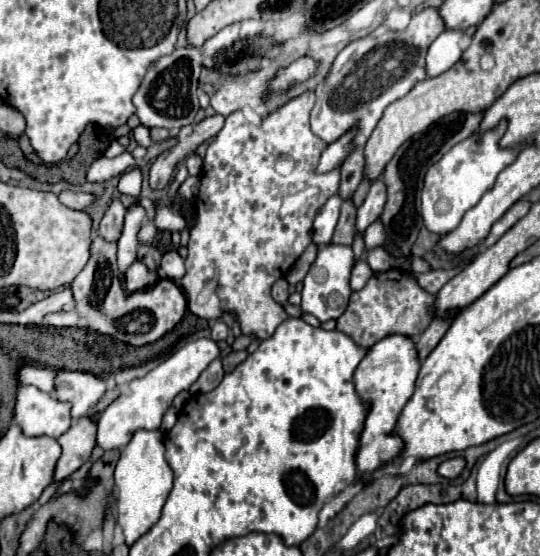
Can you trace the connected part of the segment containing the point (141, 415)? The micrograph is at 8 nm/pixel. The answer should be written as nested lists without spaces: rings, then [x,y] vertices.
[[[196,339],[186,343],[182,349],[178,349],[174,355],[170,355],[164,363],[160,363],[156,369],[152,369],[146,377],[134,379],[128,385],[124,385],[118,399],[114,399],[102,417],[98,419],[98,433],[96,433],[96,445],[102,449],[120,449],[128,445],[132,435],[138,429],[158,429],[162,423],[164,411],[172,405],[172,399],[180,393],[190,389],[190,385],[198,379],[198,375],[220,355],[218,345],[212,339]]]

